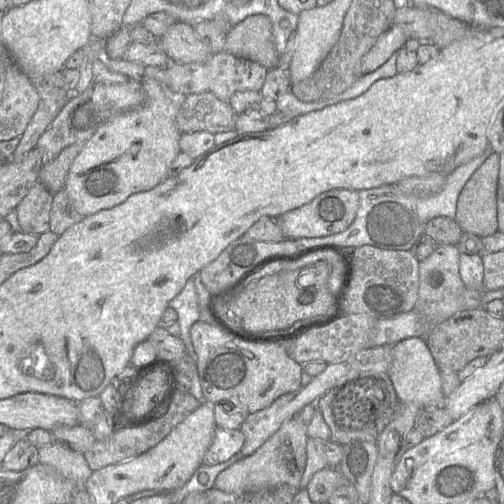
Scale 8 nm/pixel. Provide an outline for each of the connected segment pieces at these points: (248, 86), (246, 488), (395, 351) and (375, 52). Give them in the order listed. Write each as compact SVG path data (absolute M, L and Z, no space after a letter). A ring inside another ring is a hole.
M222 51L212 54L204 63L209 79L209 92L229 102L237 91L259 91L263 87L268 69L259 63Z
M297 416L286 420L256 452L222 471L216 478L215 488L234 494L271 489L283 484L300 488L307 460L307 428Z
M407 338L393 345L388 375L400 403L411 403L422 409L442 405L445 397L442 392L440 369L431 355L425 338Z
M392 25L362 59L362 72L369 73L383 65L391 55L404 47L408 37L400 26Z

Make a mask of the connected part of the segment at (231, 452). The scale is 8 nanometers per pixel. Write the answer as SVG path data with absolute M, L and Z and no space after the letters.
M216 428L211 446L203 458L203 465L212 466L228 461L239 453L244 445L244 434L239 430Z

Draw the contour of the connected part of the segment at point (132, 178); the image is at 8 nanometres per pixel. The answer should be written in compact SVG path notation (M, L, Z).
M145 78L141 83L145 93L144 104L140 108L117 116L101 126L84 143L82 150L70 166L64 189L71 204L82 216L112 208L124 202L134 193L152 189L167 178L170 165L181 152L179 139L182 133L176 126L180 99L172 95L166 87L153 78Z

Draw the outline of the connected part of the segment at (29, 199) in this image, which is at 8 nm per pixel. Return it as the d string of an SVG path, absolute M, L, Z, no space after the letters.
M40 181L33 185L16 207L22 232L42 234L50 230L50 211L53 203L53 194Z

